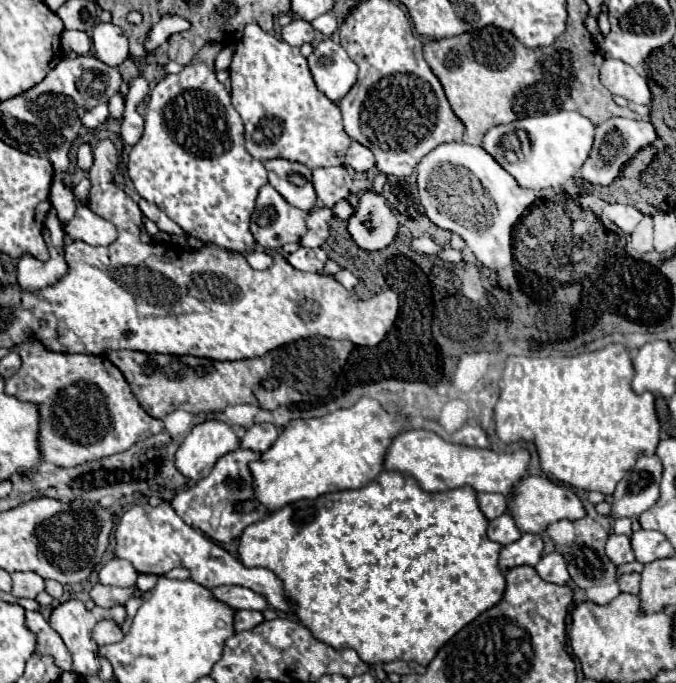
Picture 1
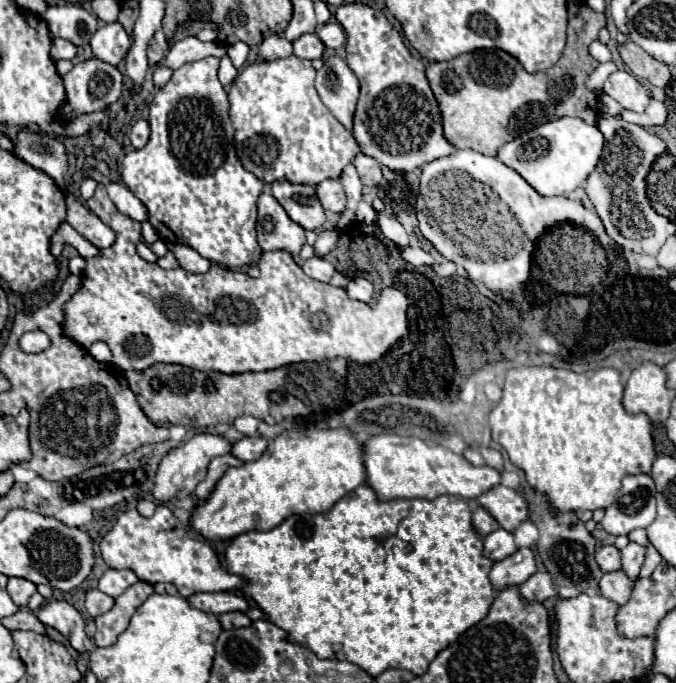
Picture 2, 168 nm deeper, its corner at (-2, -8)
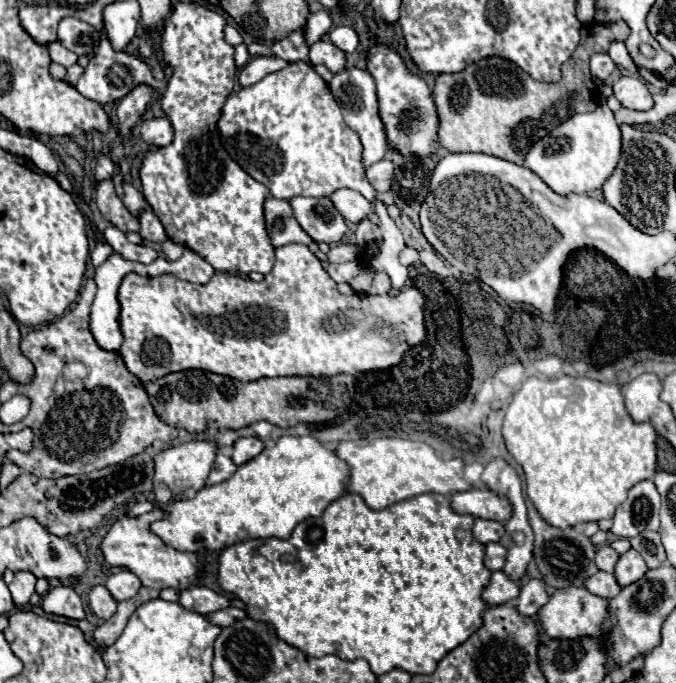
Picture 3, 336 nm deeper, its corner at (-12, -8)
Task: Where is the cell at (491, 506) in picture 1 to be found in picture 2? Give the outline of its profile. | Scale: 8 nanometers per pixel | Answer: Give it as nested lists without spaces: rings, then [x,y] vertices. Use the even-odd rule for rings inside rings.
[[[476,506],[476,508],[474,508],[472,524],[474,524],[474,528],[478,530],[480,536],[486,536],[486,534],[490,534],[490,532],[494,532],[494,530],[500,528],[500,524],[498,524],[498,522],[488,514],[488,510],[482,508],[482,506]]]

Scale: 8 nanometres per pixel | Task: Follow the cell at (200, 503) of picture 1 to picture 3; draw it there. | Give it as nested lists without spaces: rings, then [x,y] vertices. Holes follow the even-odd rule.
[[[218,452],[218,454],[216,454],[216,460],[214,460],[214,466],[212,466],[212,472],[210,472],[206,484],[212,486],[212,484],[218,484],[218,482],[224,482],[224,480],[230,478],[234,472],[236,472],[236,464],[232,462],[232,458],[228,458],[226,454]]]

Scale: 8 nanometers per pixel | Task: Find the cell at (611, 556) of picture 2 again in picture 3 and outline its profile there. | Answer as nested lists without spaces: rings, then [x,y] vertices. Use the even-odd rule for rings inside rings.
[[[604,544],[600,550],[596,550],[596,566],[604,572],[612,572],[614,566],[616,566],[616,560],[618,560],[618,554],[616,550],[612,550],[608,544]]]

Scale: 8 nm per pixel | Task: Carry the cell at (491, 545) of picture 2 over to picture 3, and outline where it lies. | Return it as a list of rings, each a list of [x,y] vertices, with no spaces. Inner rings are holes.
[[[498,542],[496,544],[486,544],[484,546],[484,552],[486,552],[486,558],[484,558],[484,564],[490,572],[496,572],[496,570],[502,570],[504,566],[504,558],[506,558],[506,550],[504,546],[500,546]]]

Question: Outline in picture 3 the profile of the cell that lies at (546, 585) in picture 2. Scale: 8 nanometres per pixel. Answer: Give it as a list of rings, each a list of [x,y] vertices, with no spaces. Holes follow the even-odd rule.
[[[524,580],[520,594],[518,594],[518,602],[516,602],[516,610],[522,616],[534,616],[540,606],[544,606],[544,602],[548,602],[548,594],[544,588],[542,580]]]

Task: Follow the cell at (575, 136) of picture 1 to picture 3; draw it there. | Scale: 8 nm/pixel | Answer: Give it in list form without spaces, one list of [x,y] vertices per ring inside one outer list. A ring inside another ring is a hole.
[[[602,102],[594,112],[576,114],[556,126],[552,134],[546,134],[524,158],[524,166],[538,174],[556,194],[586,194],[602,188],[612,176],[620,160],[620,128],[614,120],[612,110]]]

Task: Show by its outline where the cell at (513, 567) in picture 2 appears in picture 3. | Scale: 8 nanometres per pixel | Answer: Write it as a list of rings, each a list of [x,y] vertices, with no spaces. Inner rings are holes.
[[[502,570],[492,572],[488,586],[482,590],[482,600],[488,606],[500,606],[516,598],[520,592],[520,582],[512,582]]]

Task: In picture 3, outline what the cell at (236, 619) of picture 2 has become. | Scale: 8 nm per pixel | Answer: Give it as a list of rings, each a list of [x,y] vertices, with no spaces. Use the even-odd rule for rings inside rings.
[[[228,606],[228,608],[222,608],[222,610],[216,610],[216,612],[208,614],[206,618],[208,618],[212,624],[218,624],[220,628],[224,628],[224,626],[230,626],[232,622],[236,622],[236,620],[240,620],[240,618],[246,618],[246,612],[240,610],[240,608]]]

